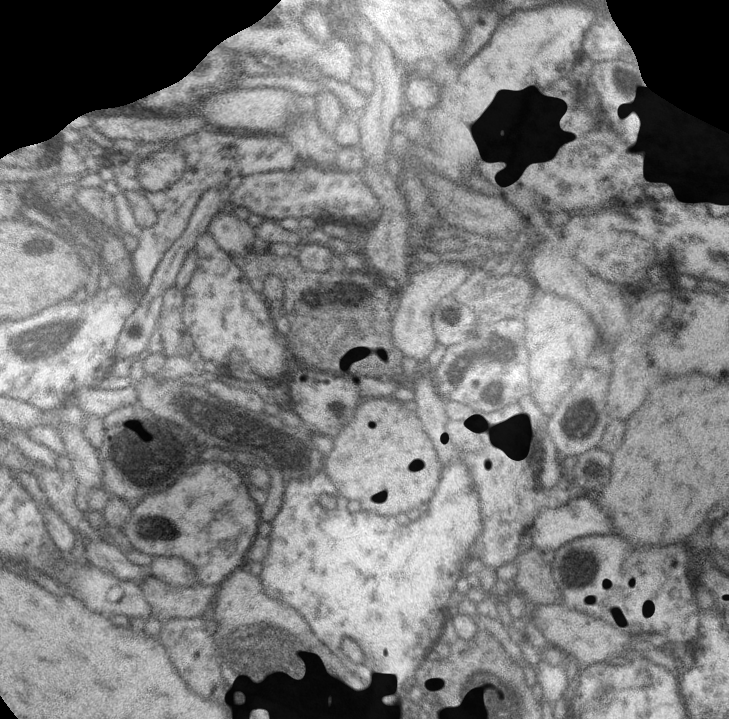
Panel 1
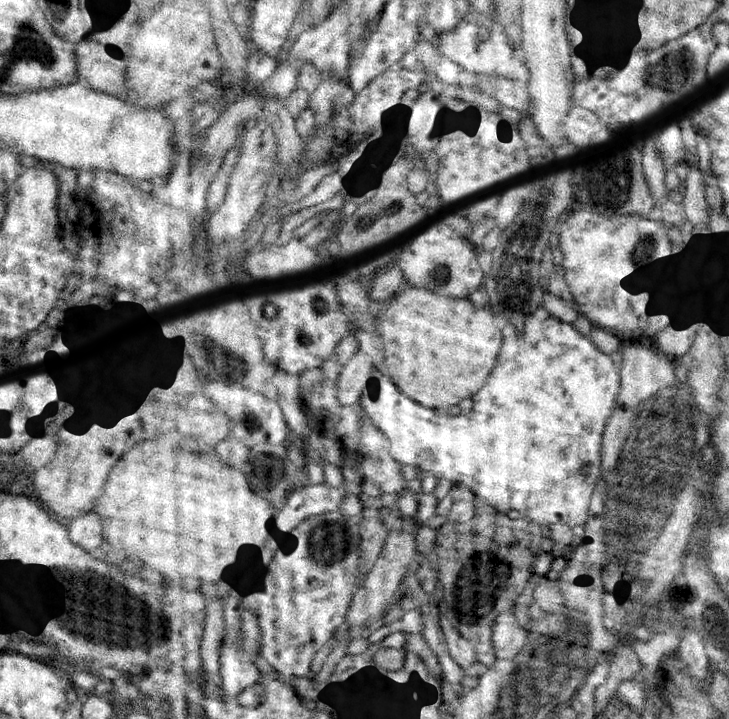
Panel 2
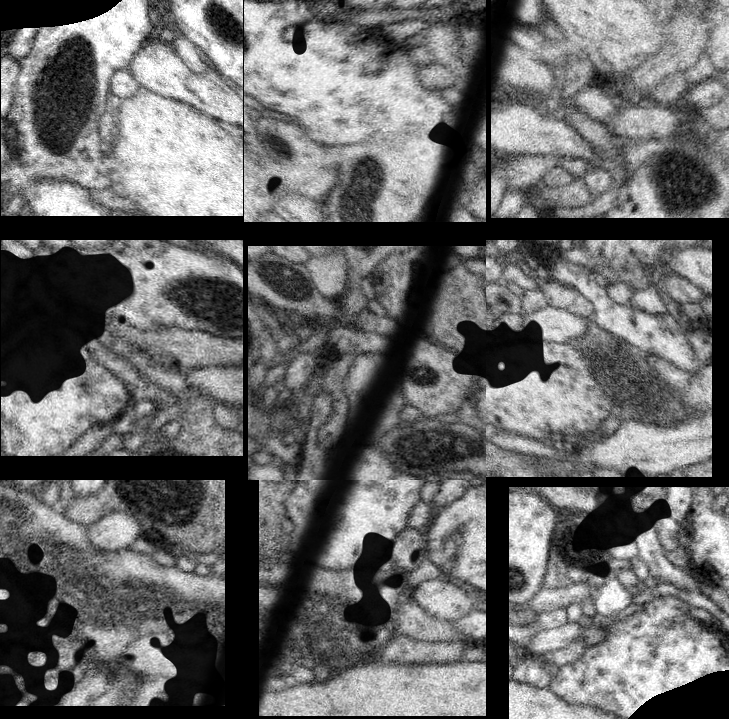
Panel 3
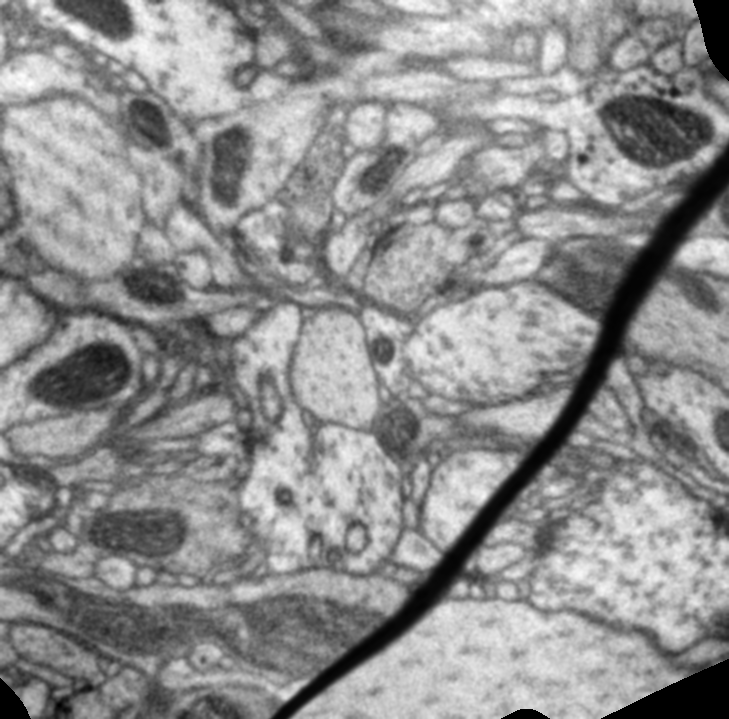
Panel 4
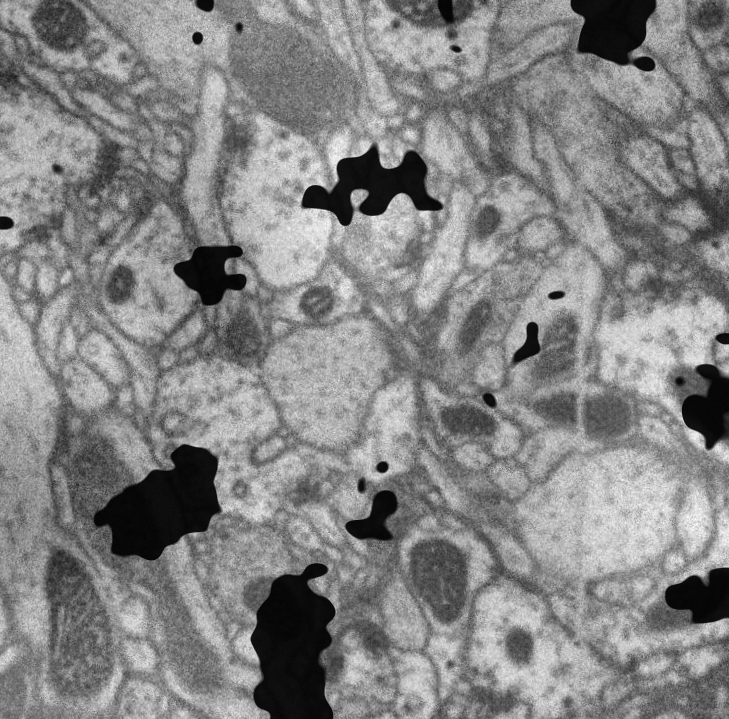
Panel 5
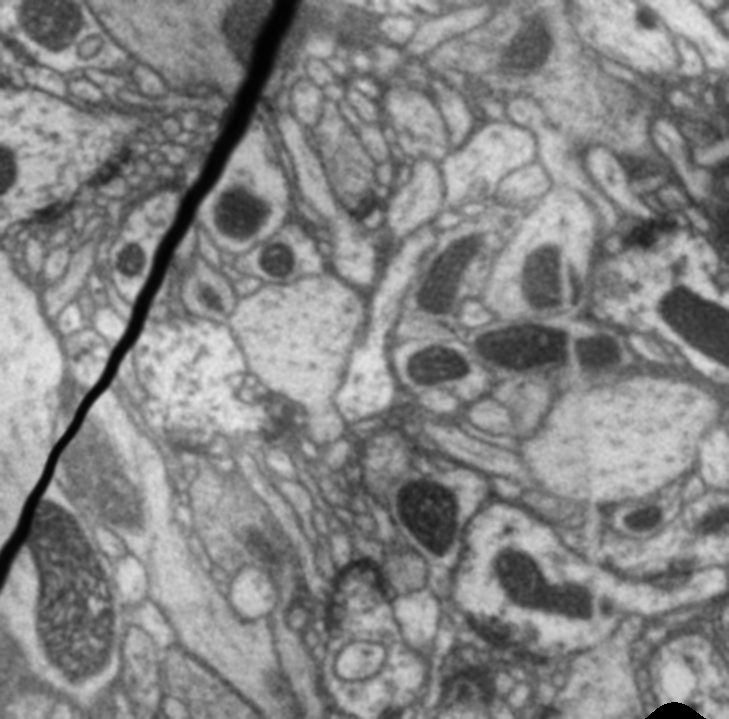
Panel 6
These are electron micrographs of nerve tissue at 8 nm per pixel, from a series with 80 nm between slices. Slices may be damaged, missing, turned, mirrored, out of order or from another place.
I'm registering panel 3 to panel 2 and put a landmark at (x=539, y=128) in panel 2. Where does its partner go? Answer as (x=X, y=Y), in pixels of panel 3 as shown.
(x=616, y=439)

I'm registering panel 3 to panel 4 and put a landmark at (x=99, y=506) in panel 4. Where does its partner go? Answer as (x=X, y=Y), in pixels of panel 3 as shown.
(x=165, y=441)

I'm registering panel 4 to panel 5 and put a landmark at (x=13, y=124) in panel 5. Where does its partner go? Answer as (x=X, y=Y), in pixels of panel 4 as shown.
(x=675, y=528)

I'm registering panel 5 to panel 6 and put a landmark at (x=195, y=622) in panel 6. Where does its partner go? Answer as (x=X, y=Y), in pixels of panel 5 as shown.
(x=195, y=670)

